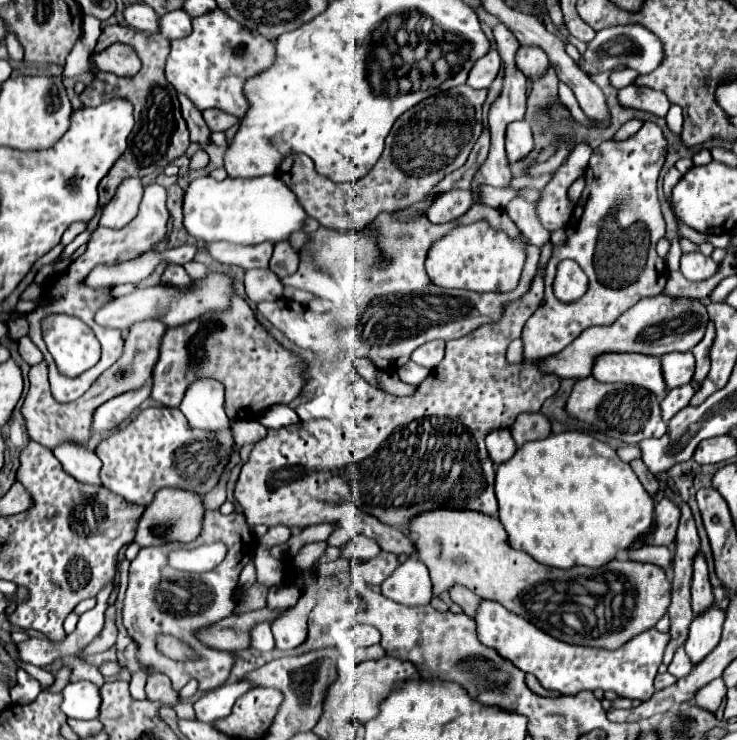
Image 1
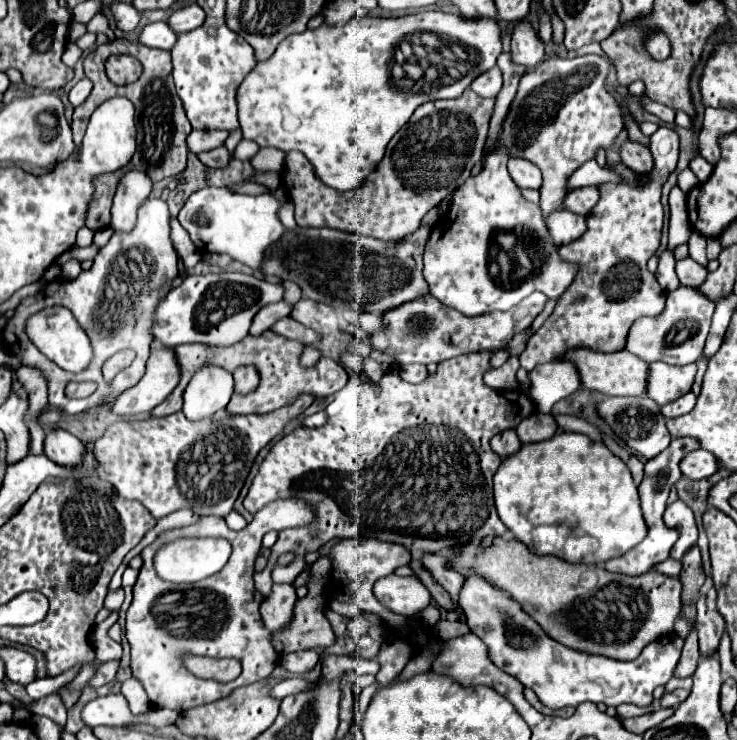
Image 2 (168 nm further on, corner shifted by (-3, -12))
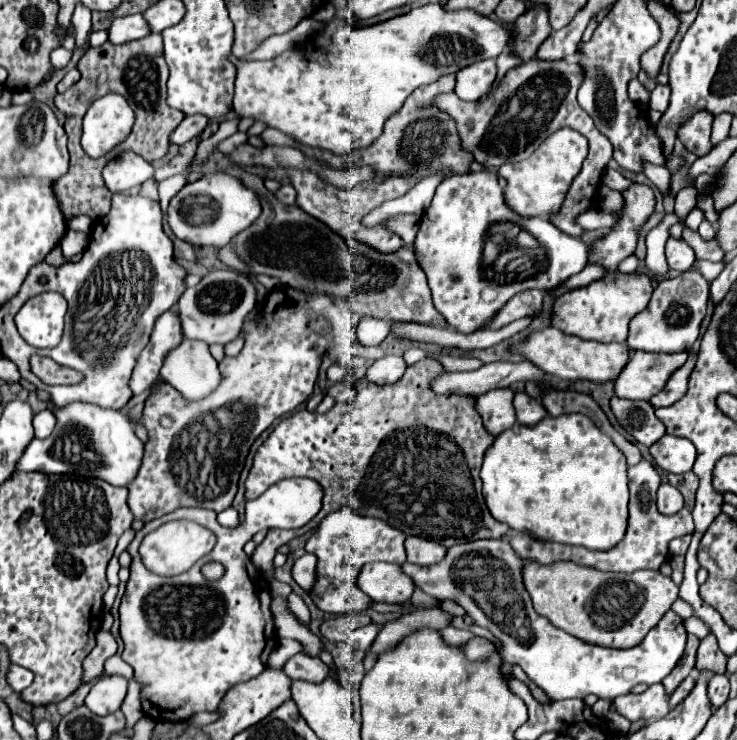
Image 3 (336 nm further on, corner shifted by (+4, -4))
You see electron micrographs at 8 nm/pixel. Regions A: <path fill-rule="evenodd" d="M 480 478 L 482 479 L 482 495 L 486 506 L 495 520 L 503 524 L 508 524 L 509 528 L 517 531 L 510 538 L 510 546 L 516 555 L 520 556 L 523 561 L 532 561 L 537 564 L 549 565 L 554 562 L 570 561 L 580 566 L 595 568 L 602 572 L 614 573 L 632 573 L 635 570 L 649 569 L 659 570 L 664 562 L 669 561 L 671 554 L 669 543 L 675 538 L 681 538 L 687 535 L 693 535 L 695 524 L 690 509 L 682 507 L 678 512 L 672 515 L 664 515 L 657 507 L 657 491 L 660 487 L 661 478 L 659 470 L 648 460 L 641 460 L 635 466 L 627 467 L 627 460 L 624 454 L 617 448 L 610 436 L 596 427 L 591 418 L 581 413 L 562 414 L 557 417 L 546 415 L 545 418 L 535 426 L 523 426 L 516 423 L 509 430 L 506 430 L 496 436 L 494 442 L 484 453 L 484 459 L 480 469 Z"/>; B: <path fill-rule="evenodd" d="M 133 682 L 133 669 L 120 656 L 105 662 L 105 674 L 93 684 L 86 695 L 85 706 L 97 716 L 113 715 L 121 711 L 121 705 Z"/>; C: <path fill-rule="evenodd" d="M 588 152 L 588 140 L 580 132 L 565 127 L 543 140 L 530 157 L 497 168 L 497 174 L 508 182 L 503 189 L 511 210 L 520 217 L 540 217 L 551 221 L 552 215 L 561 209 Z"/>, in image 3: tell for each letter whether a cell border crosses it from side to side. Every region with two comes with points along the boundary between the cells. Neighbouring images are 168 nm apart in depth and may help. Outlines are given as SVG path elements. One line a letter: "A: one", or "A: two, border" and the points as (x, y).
A: two, border (627, 467), (627, 524), (623, 538), (612, 547), (592, 550), (517, 532)
B: two, border (105, 674), (122, 675), (130, 683)
C: one

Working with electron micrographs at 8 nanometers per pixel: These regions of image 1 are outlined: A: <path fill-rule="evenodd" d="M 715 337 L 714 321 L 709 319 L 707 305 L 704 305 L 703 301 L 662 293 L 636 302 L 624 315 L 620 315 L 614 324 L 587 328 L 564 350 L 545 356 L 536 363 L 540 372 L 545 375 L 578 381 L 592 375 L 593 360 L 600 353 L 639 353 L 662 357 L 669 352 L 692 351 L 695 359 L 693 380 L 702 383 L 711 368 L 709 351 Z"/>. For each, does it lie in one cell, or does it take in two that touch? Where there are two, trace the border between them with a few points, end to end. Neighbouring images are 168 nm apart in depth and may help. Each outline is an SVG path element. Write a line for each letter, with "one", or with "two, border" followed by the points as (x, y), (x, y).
A: two, border (709, 319), (703, 336), (691, 350)

